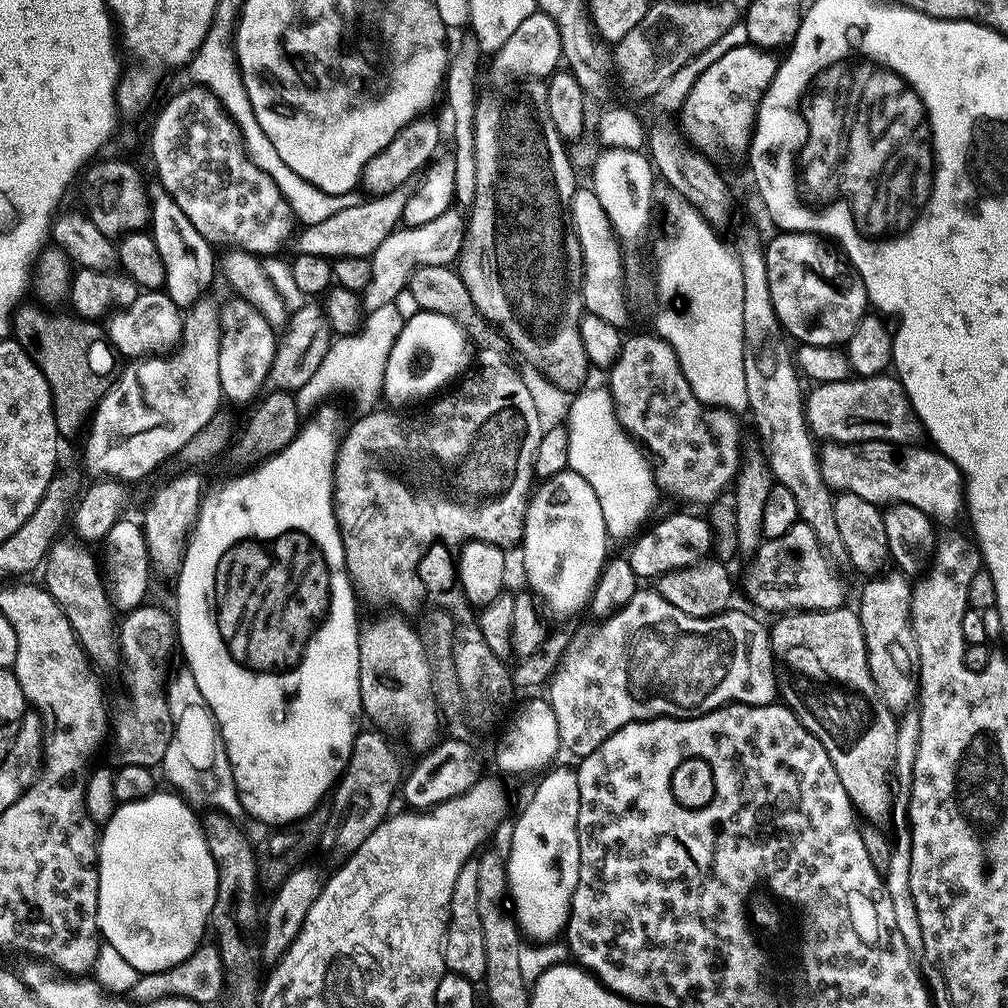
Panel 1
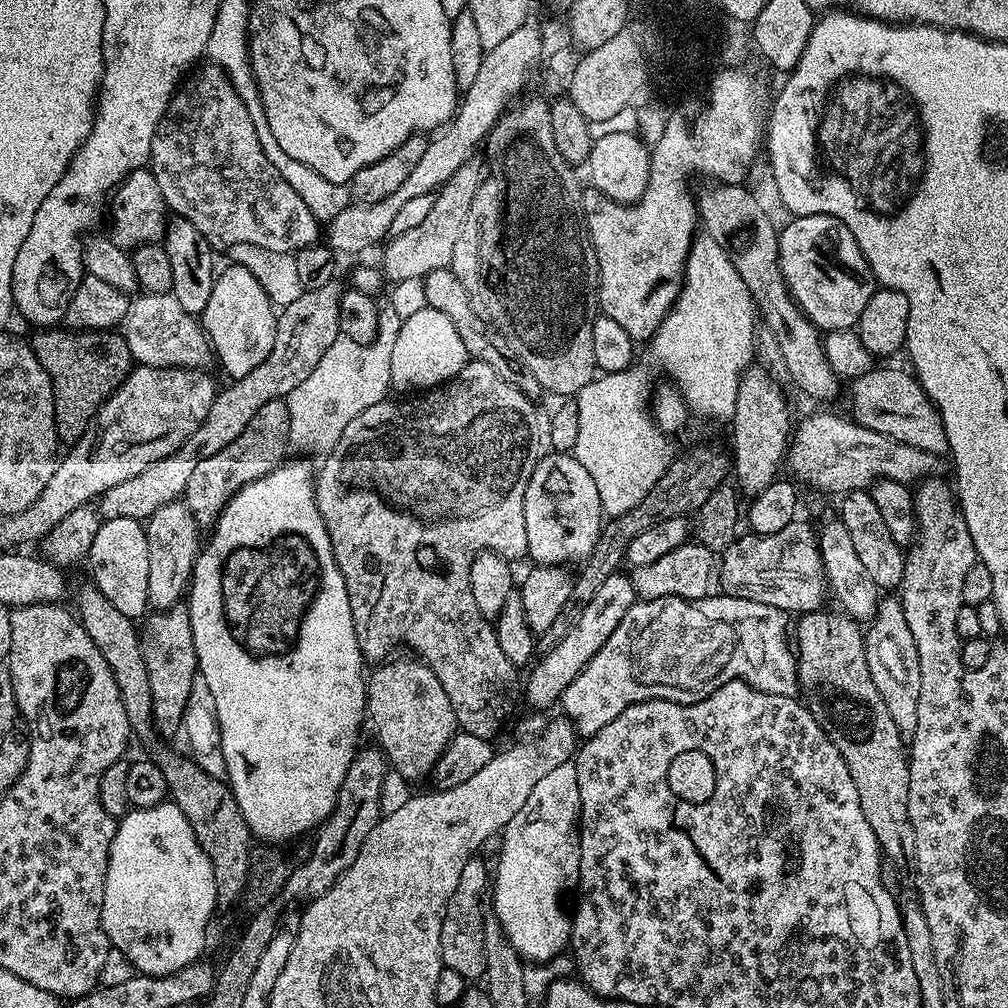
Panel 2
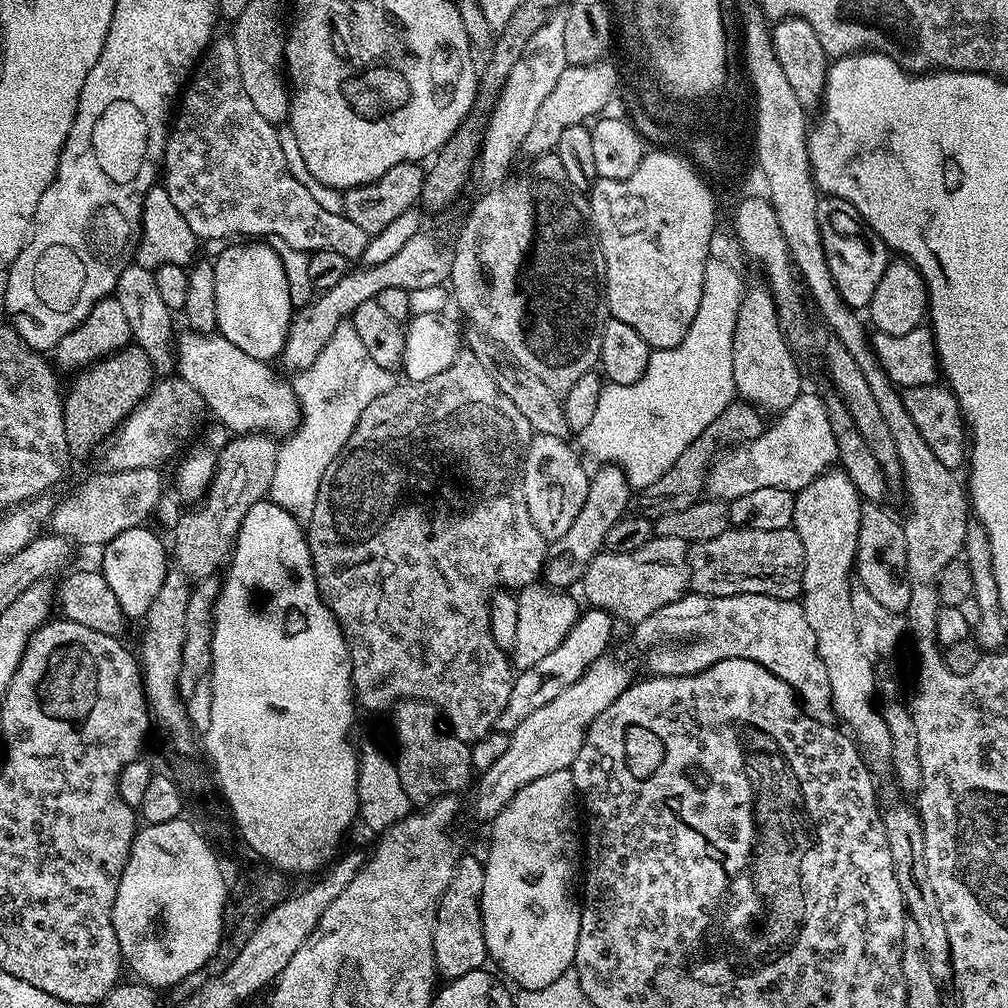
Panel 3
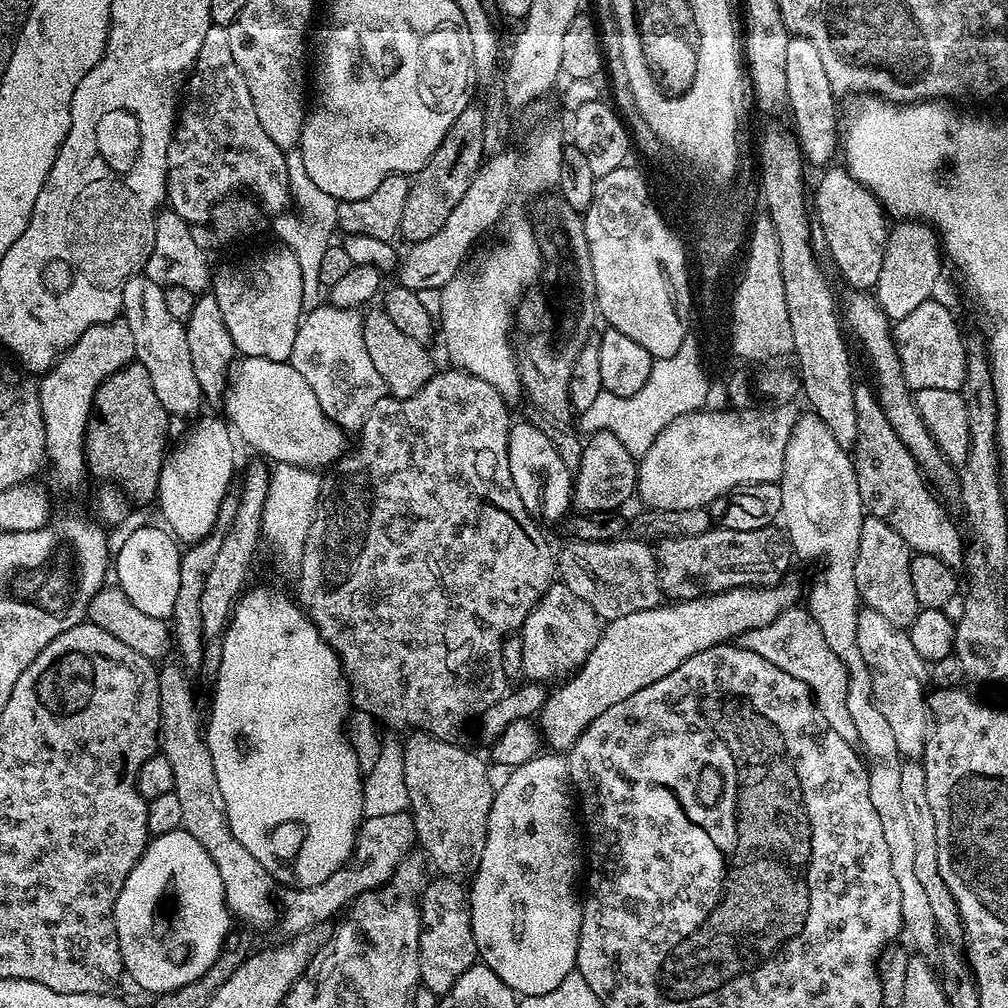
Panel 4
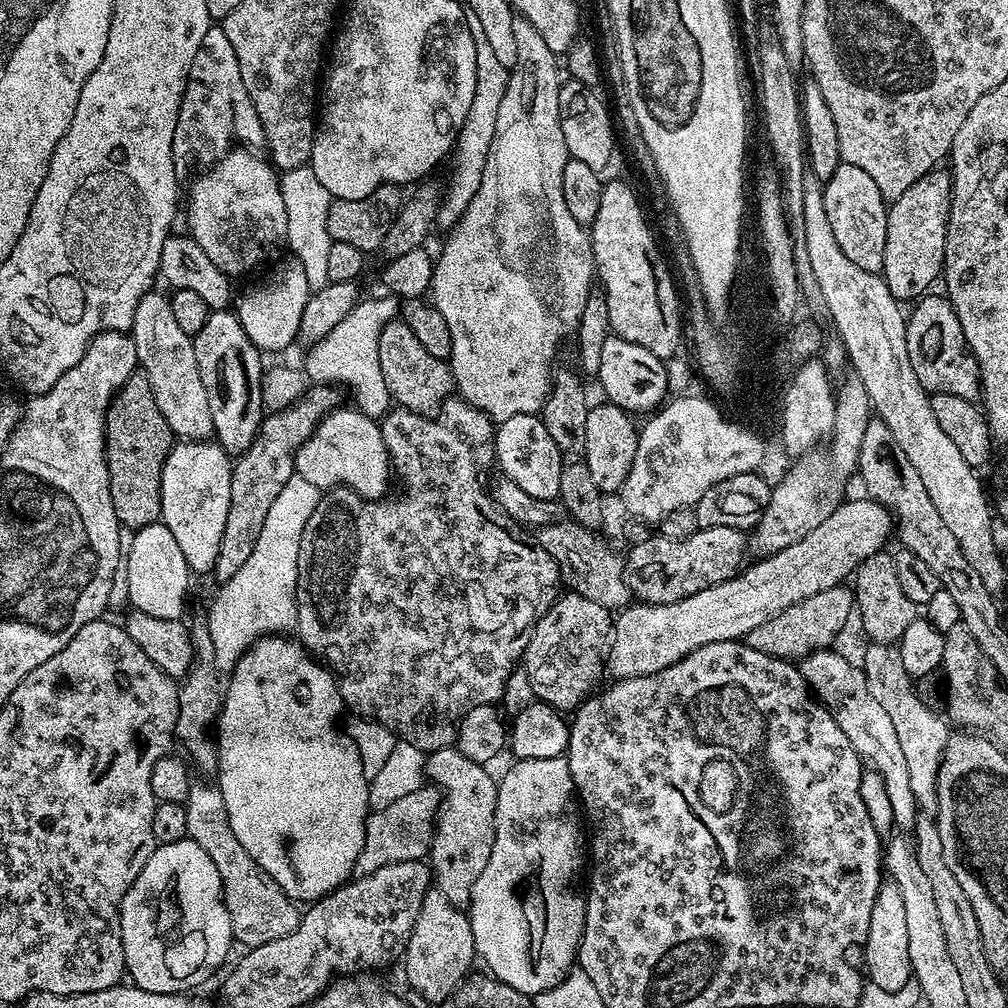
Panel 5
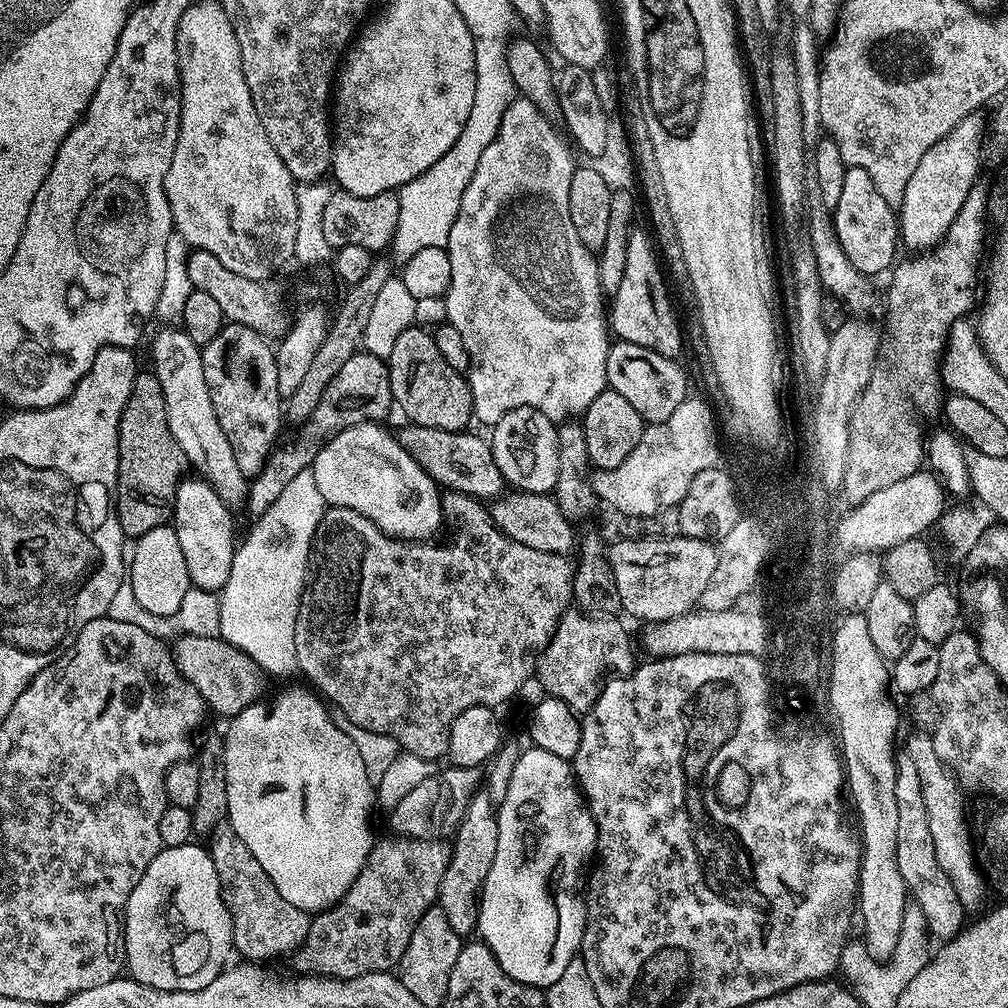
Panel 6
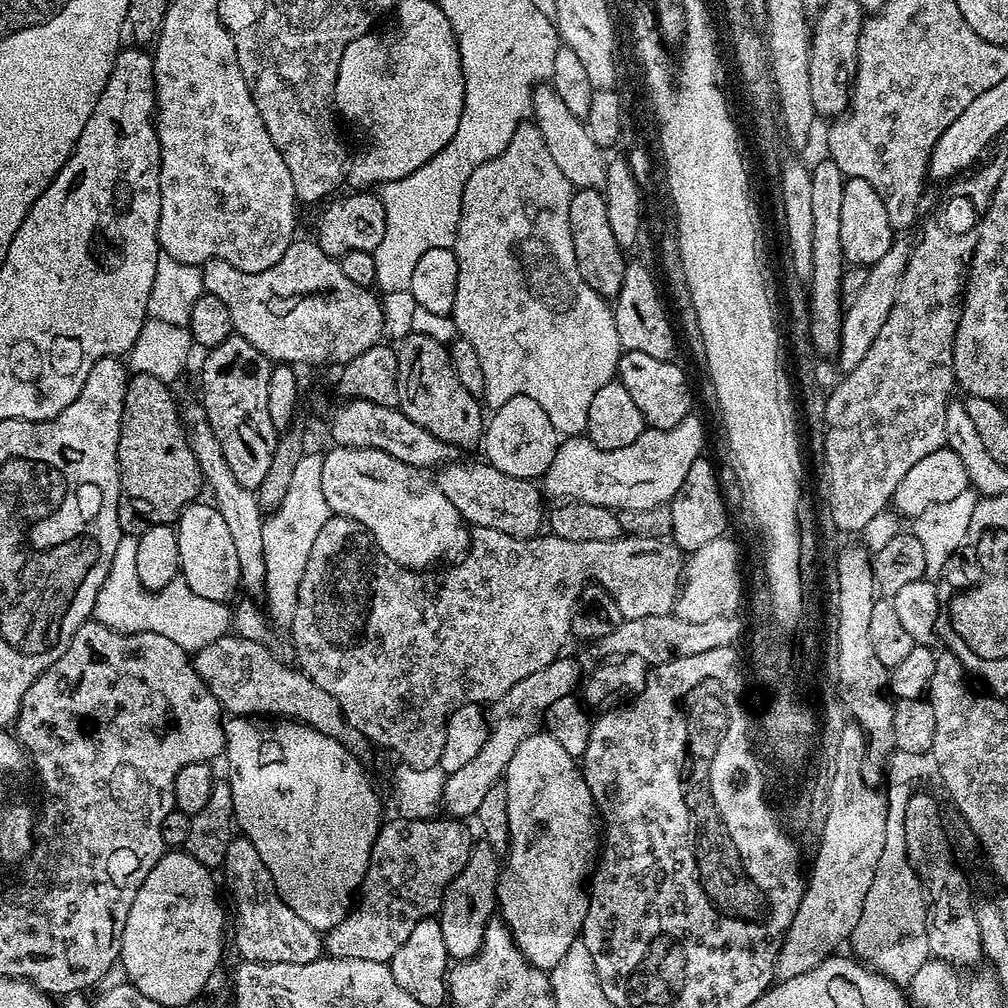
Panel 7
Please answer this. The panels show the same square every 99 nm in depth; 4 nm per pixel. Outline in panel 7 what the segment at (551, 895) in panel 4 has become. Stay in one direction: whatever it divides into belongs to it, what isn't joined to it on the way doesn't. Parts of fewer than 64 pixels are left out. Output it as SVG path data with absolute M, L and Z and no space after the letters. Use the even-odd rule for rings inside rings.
M537 730L521 741L510 758L502 781L509 802L509 844L506 863L496 884L498 912L524 957L535 968L551 970L570 942L581 935L584 926L588 909L586 877L598 856L596 803L577 761L554 742L547 730Z

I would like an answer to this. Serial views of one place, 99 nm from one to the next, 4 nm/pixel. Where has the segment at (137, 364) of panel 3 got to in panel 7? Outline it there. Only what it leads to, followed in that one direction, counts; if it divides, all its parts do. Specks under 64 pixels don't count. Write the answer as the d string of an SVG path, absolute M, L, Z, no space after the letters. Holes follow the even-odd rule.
M132 372L128 377L116 455L120 467L118 522L124 534L139 534L159 524L175 525L184 509L201 499L200 488L202 492L205 487L181 409L176 409L168 388L169 381L154 378L154 374Z

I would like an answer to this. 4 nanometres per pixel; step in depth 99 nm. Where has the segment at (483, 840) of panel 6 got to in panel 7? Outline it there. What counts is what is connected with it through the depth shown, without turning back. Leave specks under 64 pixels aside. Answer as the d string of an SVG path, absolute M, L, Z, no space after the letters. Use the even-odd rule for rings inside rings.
M473 843L466 858L466 866L450 882L440 903L438 919L442 926L442 939L453 961L468 960L482 946L488 920L497 911L496 884L502 871L501 857L488 843Z

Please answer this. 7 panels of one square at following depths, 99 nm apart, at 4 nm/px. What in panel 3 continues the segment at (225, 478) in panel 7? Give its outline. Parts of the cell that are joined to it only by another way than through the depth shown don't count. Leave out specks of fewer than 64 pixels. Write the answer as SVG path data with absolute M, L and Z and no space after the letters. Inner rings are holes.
M135 262L125 263L116 282L114 298L122 306L126 322L130 322L134 343L142 350L146 350L146 354L152 359L153 369L160 374L171 373L175 367L174 331L172 332L174 314L158 294L153 269L143 268Z

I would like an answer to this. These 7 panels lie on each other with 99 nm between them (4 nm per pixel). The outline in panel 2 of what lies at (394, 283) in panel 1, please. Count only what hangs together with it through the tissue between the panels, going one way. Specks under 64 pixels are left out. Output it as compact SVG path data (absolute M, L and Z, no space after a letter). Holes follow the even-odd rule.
M471 158L457 170L455 174L435 193L430 214L419 226L395 237L392 245L384 252L383 275L392 280L416 280L428 276L434 270L447 268L454 258L454 246L458 242L458 234L462 234L462 222L466 222L466 214L470 214L470 204L478 194L480 184L486 175L485 165L480 165L476 158Z

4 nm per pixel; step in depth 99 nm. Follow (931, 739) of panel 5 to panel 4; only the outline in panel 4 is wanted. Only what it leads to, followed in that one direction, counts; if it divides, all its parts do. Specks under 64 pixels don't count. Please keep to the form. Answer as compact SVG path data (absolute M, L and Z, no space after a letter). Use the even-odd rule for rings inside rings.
M861 607L857 625L858 650L870 670L871 692L880 714L885 715L901 757L919 759L924 752L931 713L928 710L923 682L929 677L928 662L911 645L905 629L893 626L882 614Z

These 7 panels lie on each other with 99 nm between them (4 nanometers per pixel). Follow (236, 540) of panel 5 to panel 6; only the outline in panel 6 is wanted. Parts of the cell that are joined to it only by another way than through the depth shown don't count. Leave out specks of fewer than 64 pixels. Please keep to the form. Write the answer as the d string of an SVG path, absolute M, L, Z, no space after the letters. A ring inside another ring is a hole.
M357 350L343 363L342 370L339 370L326 386L326 390L322 392L322 398L318 401L318 406L315 407L308 420L299 425L297 432L300 433L297 434L292 448L274 447L260 472L248 480L246 509L248 508L249 517L255 518L261 516L266 510L270 510L278 494L286 490L287 484L302 471L311 469L318 450L322 450L322 446L330 442L332 436L337 436L344 428L355 424L383 421L385 419L383 416L388 411L393 411L393 408L394 401L390 390L387 363L368 351Z

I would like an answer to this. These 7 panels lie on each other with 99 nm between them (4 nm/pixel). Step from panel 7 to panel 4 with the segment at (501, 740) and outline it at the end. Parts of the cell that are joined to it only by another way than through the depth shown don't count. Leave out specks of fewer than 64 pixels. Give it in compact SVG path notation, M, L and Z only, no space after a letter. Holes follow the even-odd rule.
M408 812L382 814L379 818L365 816L356 829L356 845L350 859L341 868L334 870L326 882L318 882L318 886L309 888L297 887L293 896L282 900L278 928L288 938L298 936L301 932L312 932L315 924L322 923L343 908L345 911L363 892L372 892L387 884L396 867L413 851L412 844L416 843L416 827Z

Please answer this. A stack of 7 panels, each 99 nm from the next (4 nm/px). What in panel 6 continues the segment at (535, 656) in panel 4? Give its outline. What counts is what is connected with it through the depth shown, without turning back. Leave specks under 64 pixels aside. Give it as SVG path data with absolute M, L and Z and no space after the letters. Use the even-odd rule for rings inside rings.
M569 610L564 613L556 632L540 654L535 675L549 696L557 696L566 706L583 714L594 706L605 684L617 674L633 667L632 652L624 648L624 628L616 618L593 618L587 611Z

